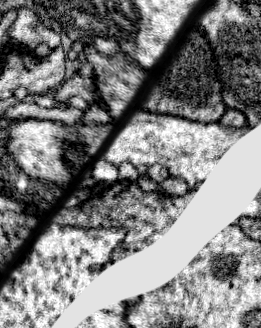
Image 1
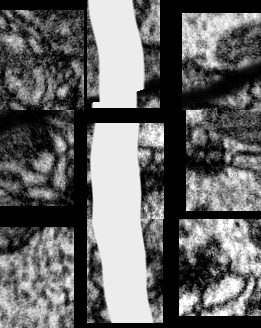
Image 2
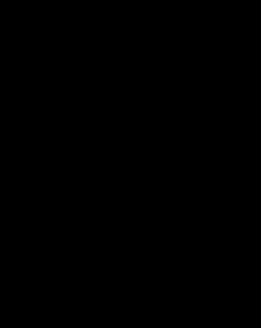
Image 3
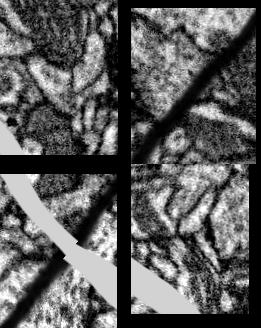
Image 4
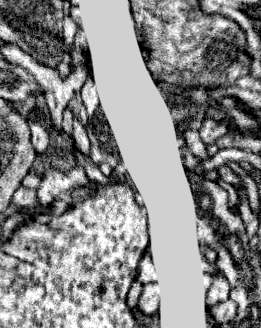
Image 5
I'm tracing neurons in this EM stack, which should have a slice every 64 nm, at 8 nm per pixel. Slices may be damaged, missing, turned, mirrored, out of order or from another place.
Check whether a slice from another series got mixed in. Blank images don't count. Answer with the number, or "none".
none

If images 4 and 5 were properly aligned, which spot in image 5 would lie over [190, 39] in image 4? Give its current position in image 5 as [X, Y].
[198, 3]

